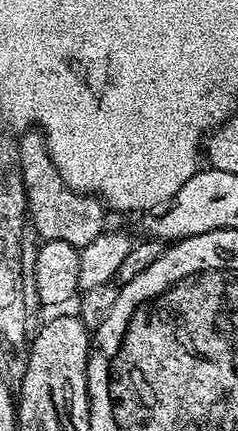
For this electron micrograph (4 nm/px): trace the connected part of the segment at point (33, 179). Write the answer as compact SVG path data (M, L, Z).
M30 135L27 140L24 140L23 165L32 202L28 219L31 227L36 227L37 234L35 233L35 235L41 241L61 240L62 242L70 242L70 246L79 250L86 247L90 242L94 242L94 238L98 238L101 232L105 231L105 205L97 197L76 192L70 186L66 186L66 182L62 182L62 174L58 174L50 154L44 154L43 145L40 144L36 135Z

